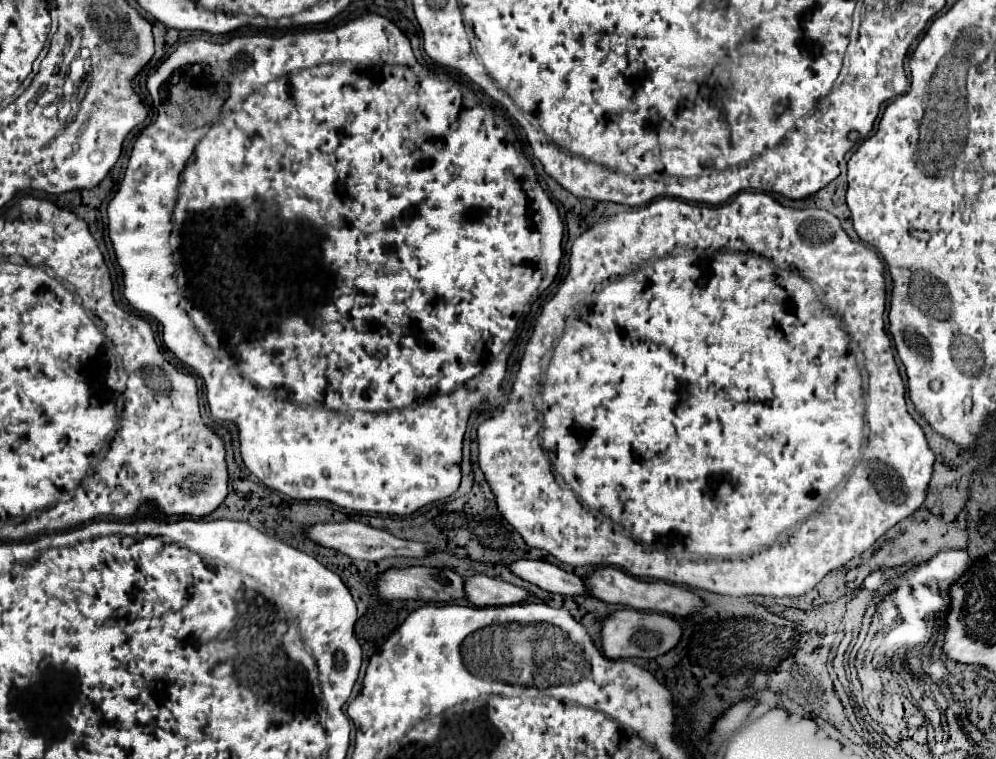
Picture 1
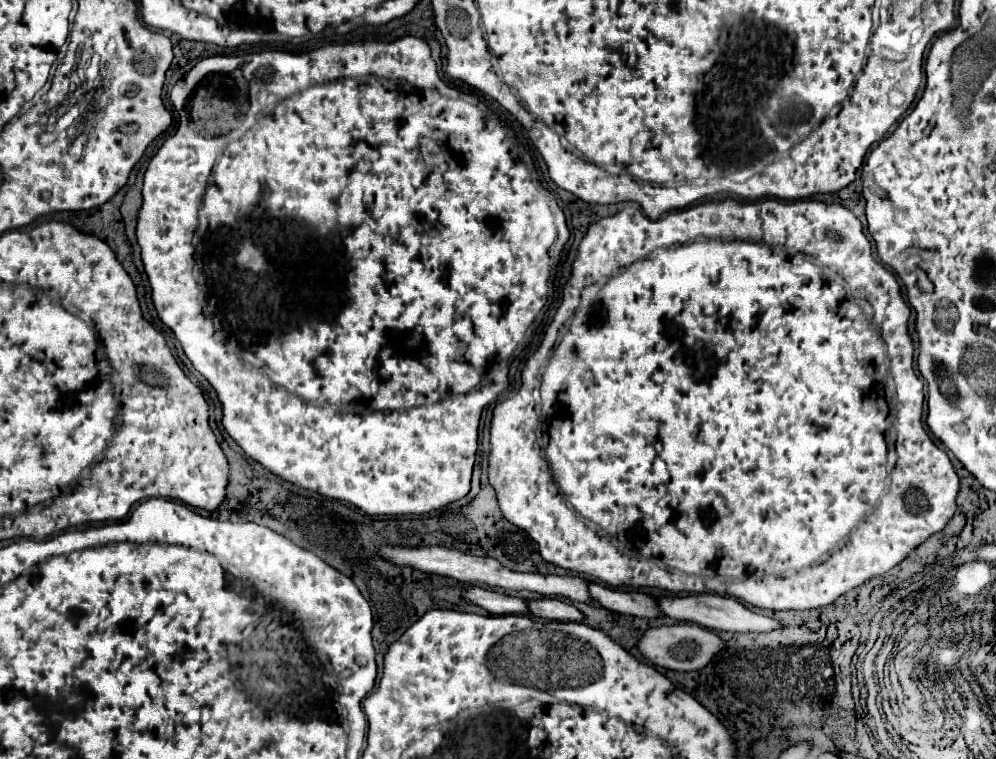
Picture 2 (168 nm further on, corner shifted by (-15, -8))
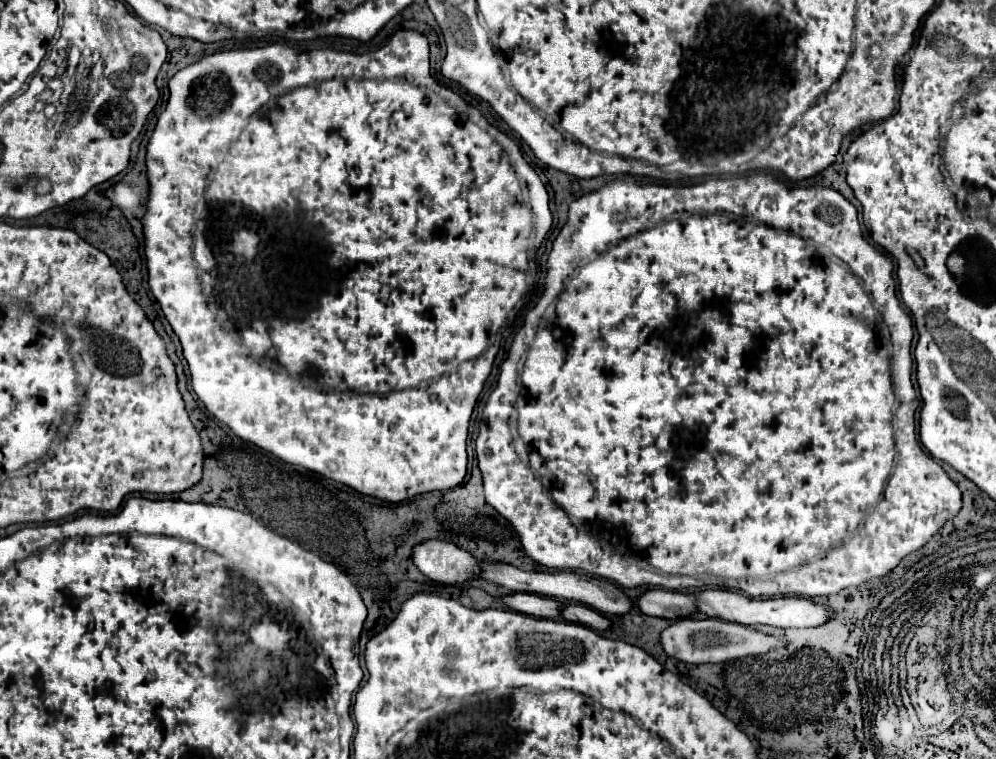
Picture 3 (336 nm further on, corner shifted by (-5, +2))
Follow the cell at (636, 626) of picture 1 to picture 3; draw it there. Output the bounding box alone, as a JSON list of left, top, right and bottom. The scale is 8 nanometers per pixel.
[662,618,786,664]

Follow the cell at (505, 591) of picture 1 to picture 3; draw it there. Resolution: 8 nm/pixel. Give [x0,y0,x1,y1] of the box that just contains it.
[562,604,612,630]

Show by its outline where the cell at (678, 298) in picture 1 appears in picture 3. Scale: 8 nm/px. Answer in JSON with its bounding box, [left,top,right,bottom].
[474,172,962,598]

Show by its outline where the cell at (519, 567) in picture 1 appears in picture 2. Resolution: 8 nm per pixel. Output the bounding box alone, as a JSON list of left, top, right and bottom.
[588,582,660,618]

